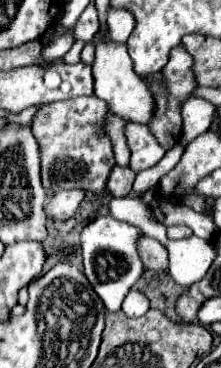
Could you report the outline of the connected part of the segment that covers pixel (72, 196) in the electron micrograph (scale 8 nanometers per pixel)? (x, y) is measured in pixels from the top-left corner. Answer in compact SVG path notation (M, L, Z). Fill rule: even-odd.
M76 188L76 190L62 190L58 192L48 204L46 204L46 212L54 218L54 220L66 220L70 216L74 216L74 212L78 210L80 202L86 198L86 190Z

